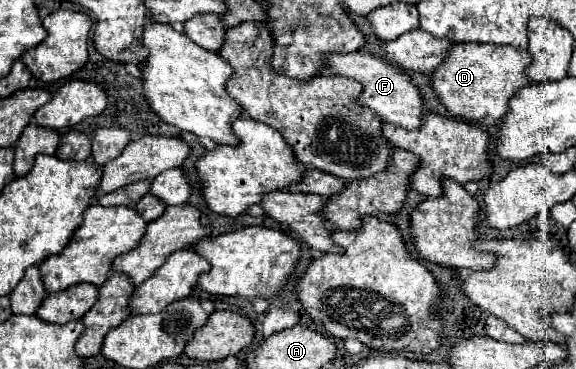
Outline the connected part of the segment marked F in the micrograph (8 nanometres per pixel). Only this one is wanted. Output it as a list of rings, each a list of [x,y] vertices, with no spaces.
[[[364,52],[326,54],[324,66],[332,74],[340,74],[340,76],[346,76],[346,78],[360,82],[362,92],[358,96],[358,104],[372,110],[378,118],[382,118],[382,122],[390,122],[390,124],[406,128],[406,130],[414,130],[420,126],[418,122],[422,118],[422,96],[400,68],[396,68],[396,66],[388,64],[386,60],[376,58],[372,54],[364,54]]]

